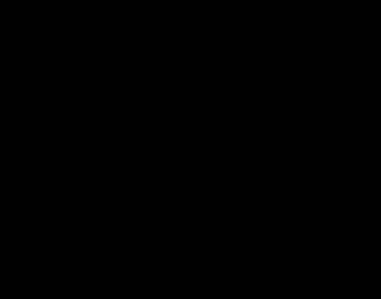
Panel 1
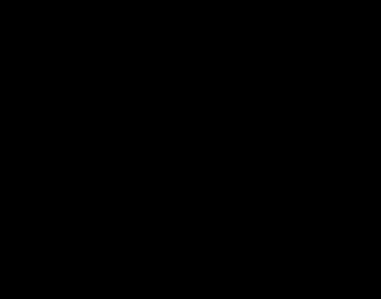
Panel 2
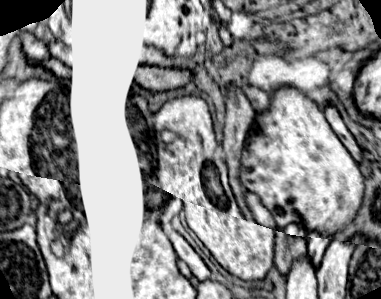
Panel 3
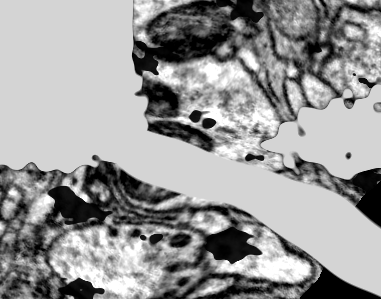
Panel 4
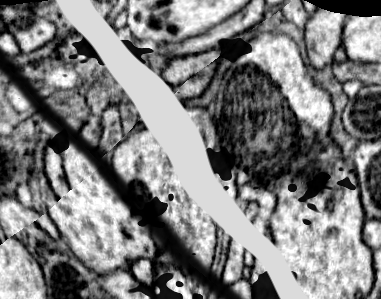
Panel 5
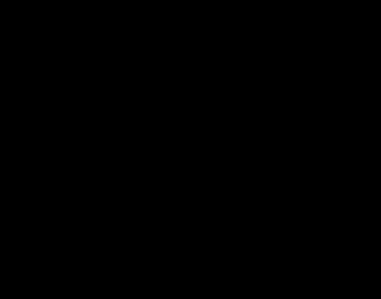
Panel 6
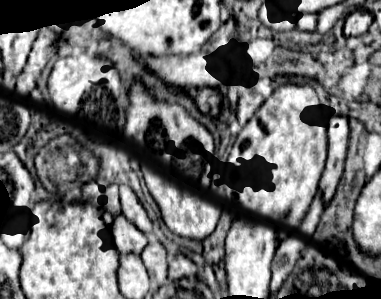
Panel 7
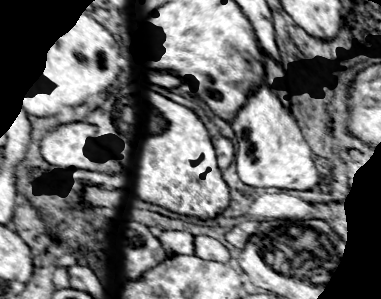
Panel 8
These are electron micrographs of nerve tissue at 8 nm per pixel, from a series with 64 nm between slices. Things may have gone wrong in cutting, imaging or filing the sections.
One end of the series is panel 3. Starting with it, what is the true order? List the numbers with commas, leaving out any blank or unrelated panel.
3, 5, 7, 4, 8

